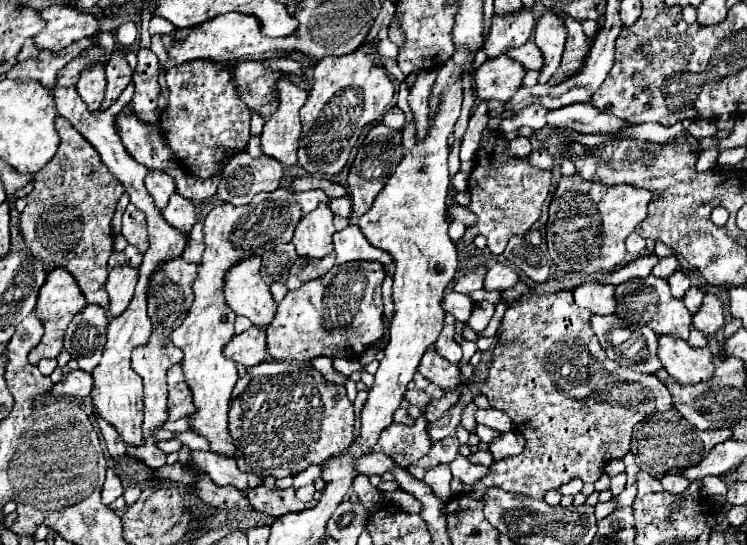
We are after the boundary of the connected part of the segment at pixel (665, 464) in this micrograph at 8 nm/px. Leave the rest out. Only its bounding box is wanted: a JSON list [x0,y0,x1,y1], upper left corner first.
[632,409,730,479]

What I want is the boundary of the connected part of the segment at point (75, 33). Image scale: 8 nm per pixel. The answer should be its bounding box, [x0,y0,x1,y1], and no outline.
[34,5,98,53]

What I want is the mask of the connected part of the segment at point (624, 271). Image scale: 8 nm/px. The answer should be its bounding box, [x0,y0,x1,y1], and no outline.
[594,253,658,285]

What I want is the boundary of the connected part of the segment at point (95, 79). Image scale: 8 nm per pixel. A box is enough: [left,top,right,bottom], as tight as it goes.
[76,65,106,111]

